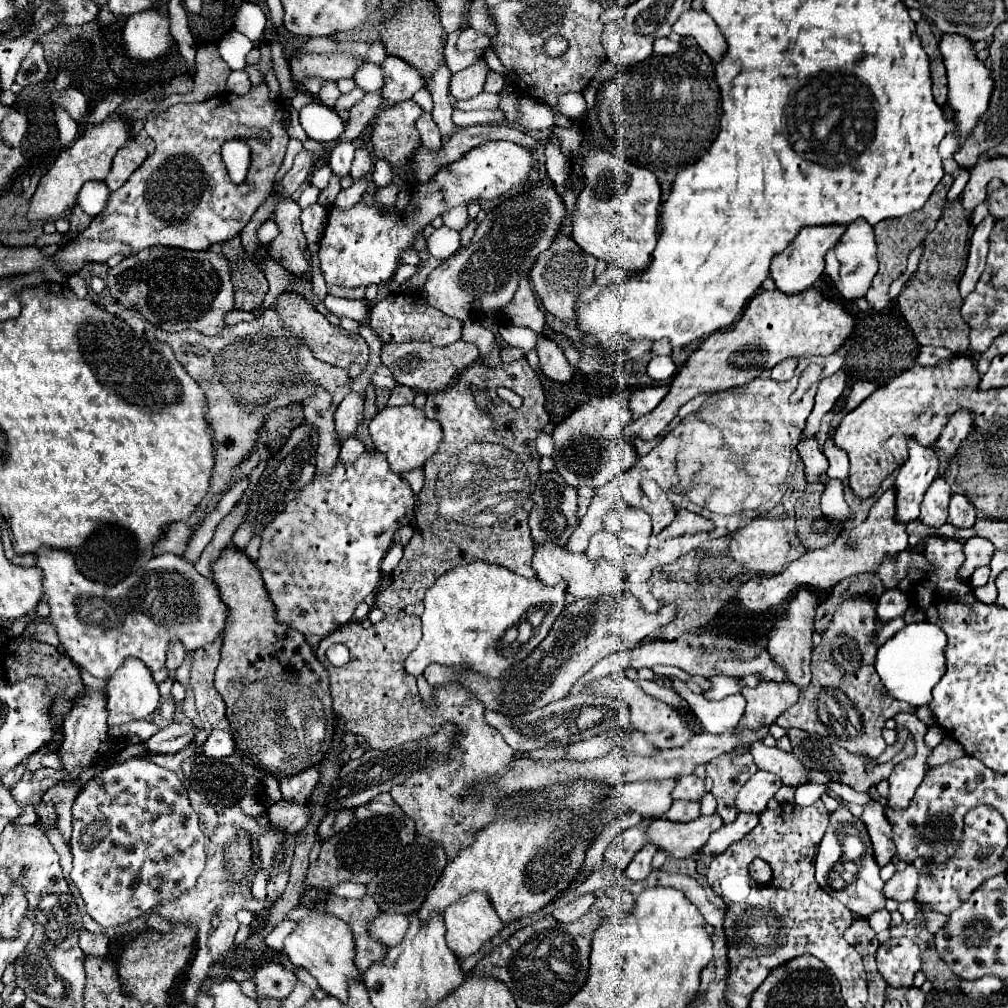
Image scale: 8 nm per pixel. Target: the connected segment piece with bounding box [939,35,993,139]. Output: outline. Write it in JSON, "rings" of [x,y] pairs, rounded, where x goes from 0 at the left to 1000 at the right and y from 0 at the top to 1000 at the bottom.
{"rings":[[[936,35],[932,49],[939,66],[939,78],[941,78],[941,106],[947,110],[947,116],[951,120],[951,132],[955,138],[959,138],[965,132],[965,126],[969,118],[979,110],[979,102],[985,90],[985,78],[983,78],[983,68],[977,66],[967,57],[967,51],[963,47],[965,43],[953,35]]]}

